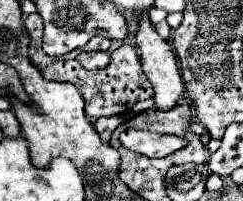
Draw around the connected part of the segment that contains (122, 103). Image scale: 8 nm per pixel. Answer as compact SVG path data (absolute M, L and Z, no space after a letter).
M123 44L117 50L113 50L111 62L101 70L93 70L93 72L85 70L77 60L57 60L51 66L47 66L43 70L43 74L45 74L45 78L57 80L57 82L71 82L85 98L85 114L93 120L97 120L101 116L123 114L139 100L147 100L153 94L151 84L147 82L143 70L141 70L137 48L131 44Z

